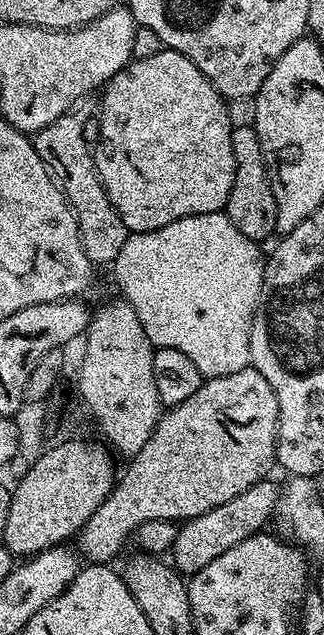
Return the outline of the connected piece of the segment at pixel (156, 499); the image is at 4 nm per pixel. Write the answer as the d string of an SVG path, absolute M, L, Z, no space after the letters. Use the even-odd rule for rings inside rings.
M252 366L235 374L206 379L199 390L187 398L187 402L179 402L161 416L147 444L126 463L129 465L125 473L122 476L120 473L107 499L77 533L76 551L88 563L109 564L128 540L130 543L137 527L143 522L190 520L199 514L207 514L207 510L215 510L215 506L223 506L223 502L231 502L231 498L266 479L272 473L269 471L275 468L277 458L278 418L275 390L271 390L271 382L267 382L267 378L263 378L263 374Z

